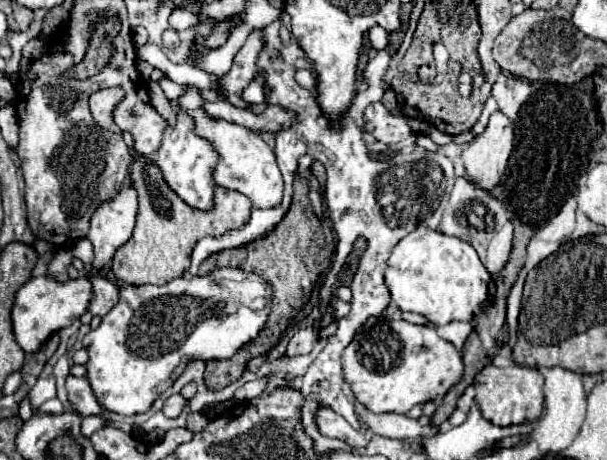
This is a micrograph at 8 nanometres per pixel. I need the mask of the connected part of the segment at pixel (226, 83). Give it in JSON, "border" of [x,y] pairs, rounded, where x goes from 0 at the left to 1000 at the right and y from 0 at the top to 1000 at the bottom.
{"border":[[[417,63],[410,72],[404,98],[390,111],[381,154],[361,172],[361,193],[357,193],[361,215],[367,215],[387,233],[397,233],[397,237],[407,237],[414,228],[397,211],[397,198],[420,167],[420,154],[423,154],[420,137],[423,137],[423,120],[427,120],[430,102],[433,102],[433,67]]]}

